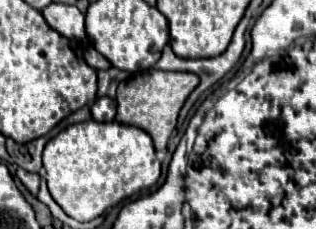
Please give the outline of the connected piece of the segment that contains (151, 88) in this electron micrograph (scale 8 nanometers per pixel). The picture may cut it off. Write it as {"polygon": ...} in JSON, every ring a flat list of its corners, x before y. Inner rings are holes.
{"polygon":[[156,68,138,72,130,76,128,80,120,82,116,94,116,122,132,124,148,132,154,140,156,150,164,150,166,142,176,128,178,114,186,102,186,98,192,94,192,90,198,86,200,78,192,72,162,72]]}

